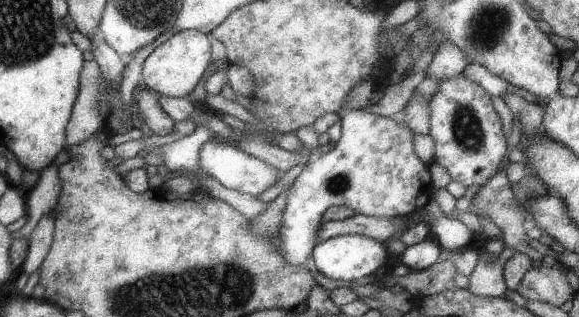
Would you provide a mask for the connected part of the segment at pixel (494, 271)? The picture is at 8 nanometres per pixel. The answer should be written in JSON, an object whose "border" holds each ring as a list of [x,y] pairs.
{"border":[[[506,245],[502,253],[498,255],[498,259],[490,266],[484,263],[484,255],[479,256],[477,266],[469,275],[470,283],[466,290],[478,296],[504,297],[507,285],[504,281],[503,265],[516,252],[516,249]]]}

